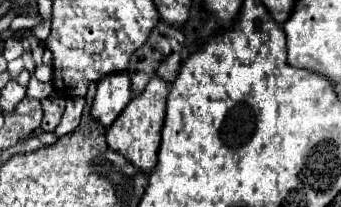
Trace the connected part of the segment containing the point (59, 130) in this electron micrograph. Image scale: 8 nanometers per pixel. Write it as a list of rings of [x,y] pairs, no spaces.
[[[79,96],[77,98],[67,98],[67,106],[65,106],[65,112],[63,112],[61,124],[55,128],[57,138],[63,138],[65,134],[73,132],[79,126],[83,106],[85,106],[85,98],[79,98]]]

